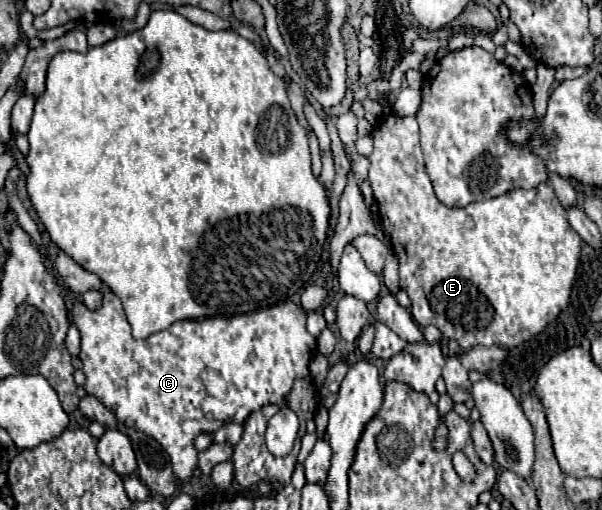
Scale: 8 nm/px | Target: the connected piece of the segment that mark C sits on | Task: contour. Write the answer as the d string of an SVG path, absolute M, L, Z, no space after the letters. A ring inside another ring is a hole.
M105 292L103 294L103 306L99 310L95 310L95 312L91 312L85 304L75 304L73 310L71 310L71 320L73 320L73 324L81 332L81 352L79 352L79 358L85 364L85 376L87 376L85 390L87 390L87 394L95 396L125 426L137 428L139 432L145 432L147 436L155 438L165 448L165 452L171 456L173 474L175 474L179 484L189 484L191 476L193 476L193 470L197 468L197 450L193 446L193 440L199 434L203 434L203 432L215 432L217 428L221 428L227 422L241 422L243 424L245 418L251 412L255 412L257 408L263 408L265 404L271 404L271 402L285 406L285 396L291 392L291 386L293 386L295 378L301 378L301 376L309 374L307 364L313 358L313 354L317 352L317 340L307 332L307 328L305 328L305 316L307 314L305 314L305 310L301 306L297 306L293 302L282 302L269 308L262 308L259 312L249 312L249 314L239 314L239 316L229 316L229 318L215 316L215 318L203 318L203 320L181 320L181 322L171 324L163 332L157 332L157 334L153 334L153 336L149 336L145 340L137 340L137 338L131 336L131 326L129 326L127 318L125 318L121 300L113 292Z

